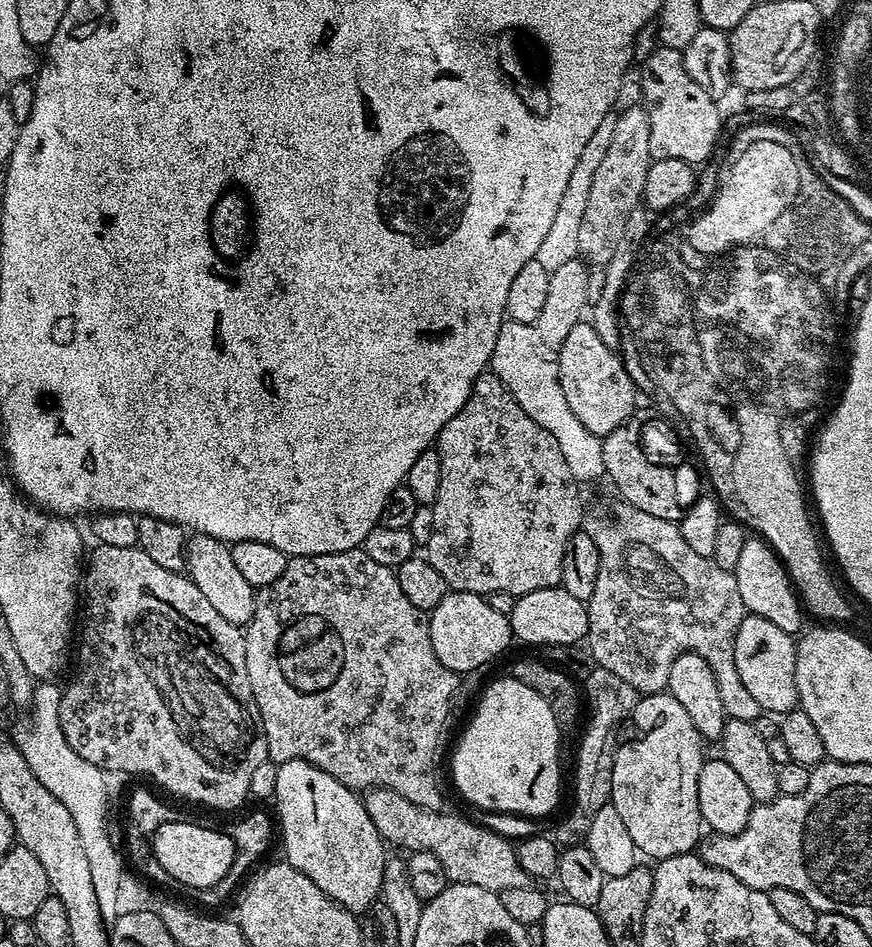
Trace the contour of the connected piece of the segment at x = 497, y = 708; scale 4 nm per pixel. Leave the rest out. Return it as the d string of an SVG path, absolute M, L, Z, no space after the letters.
M510 674L505 675L505 680L496 680L480 696L480 705L476 708L476 713L472 716L472 721L464 728L464 733L460 736L460 741L451 749L452 752L452 780L456 783L456 788L472 804L477 804L480 808L489 808L492 812L521 812L524 816L544 816L547 812L552 812L556 808L556 803L560 800L560 735L562 729L560 723L554 718L554 710L538 694L538 690L530 690L522 682L518 682Z

